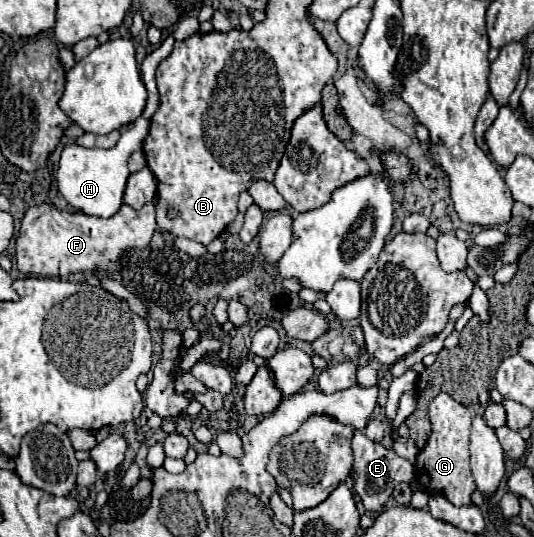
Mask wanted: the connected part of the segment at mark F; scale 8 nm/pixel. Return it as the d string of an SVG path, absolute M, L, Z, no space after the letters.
M127 204L111 218L87 216L83 212L61 212L55 206L33 206L25 212L21 234L17 238L17 268L25 274L69 276L83 270L113 272L113 266L127 248L147 248L155 232L155 208L145 204L135 210Z

